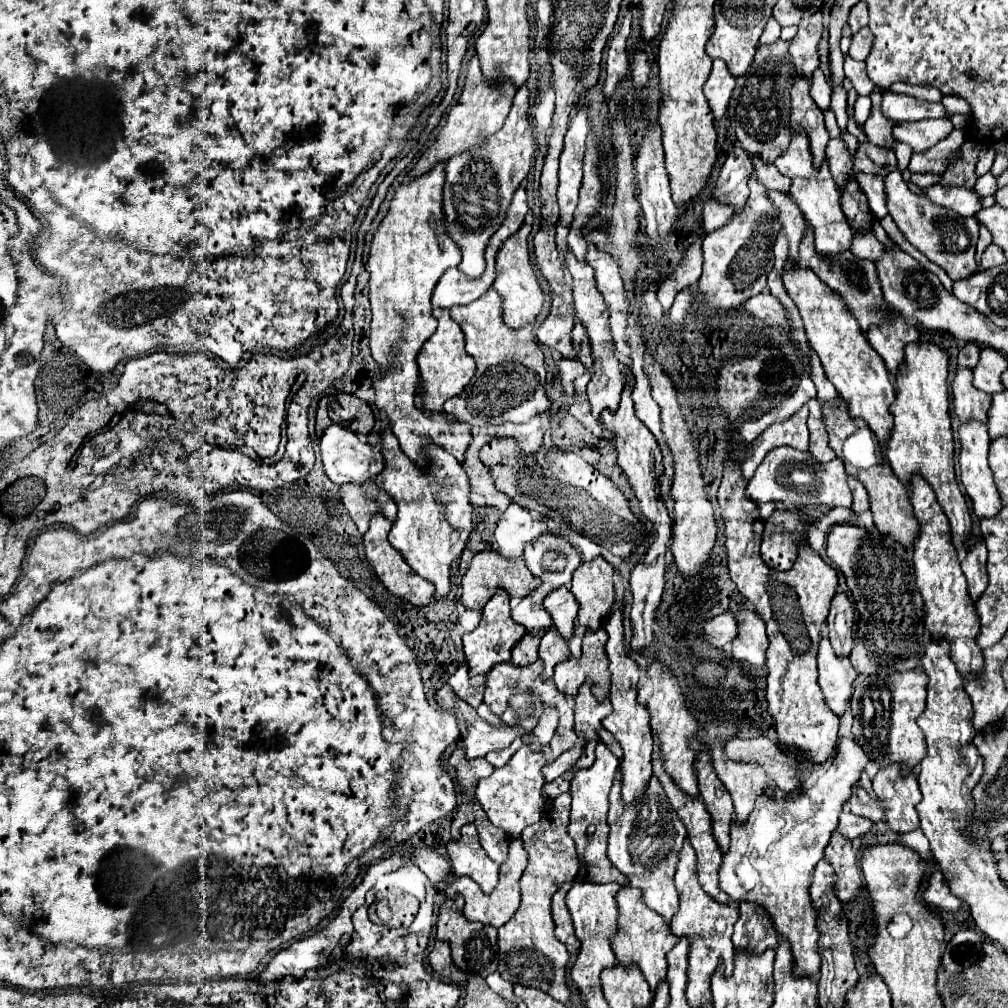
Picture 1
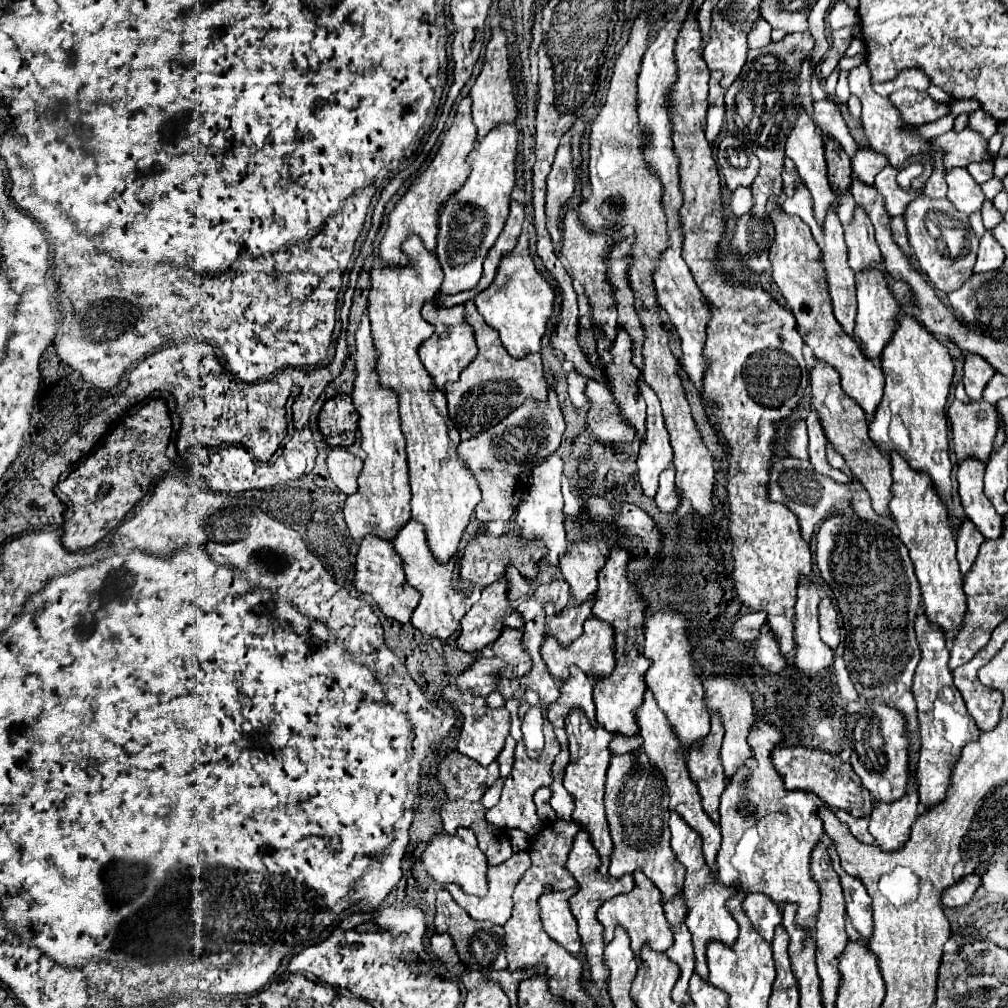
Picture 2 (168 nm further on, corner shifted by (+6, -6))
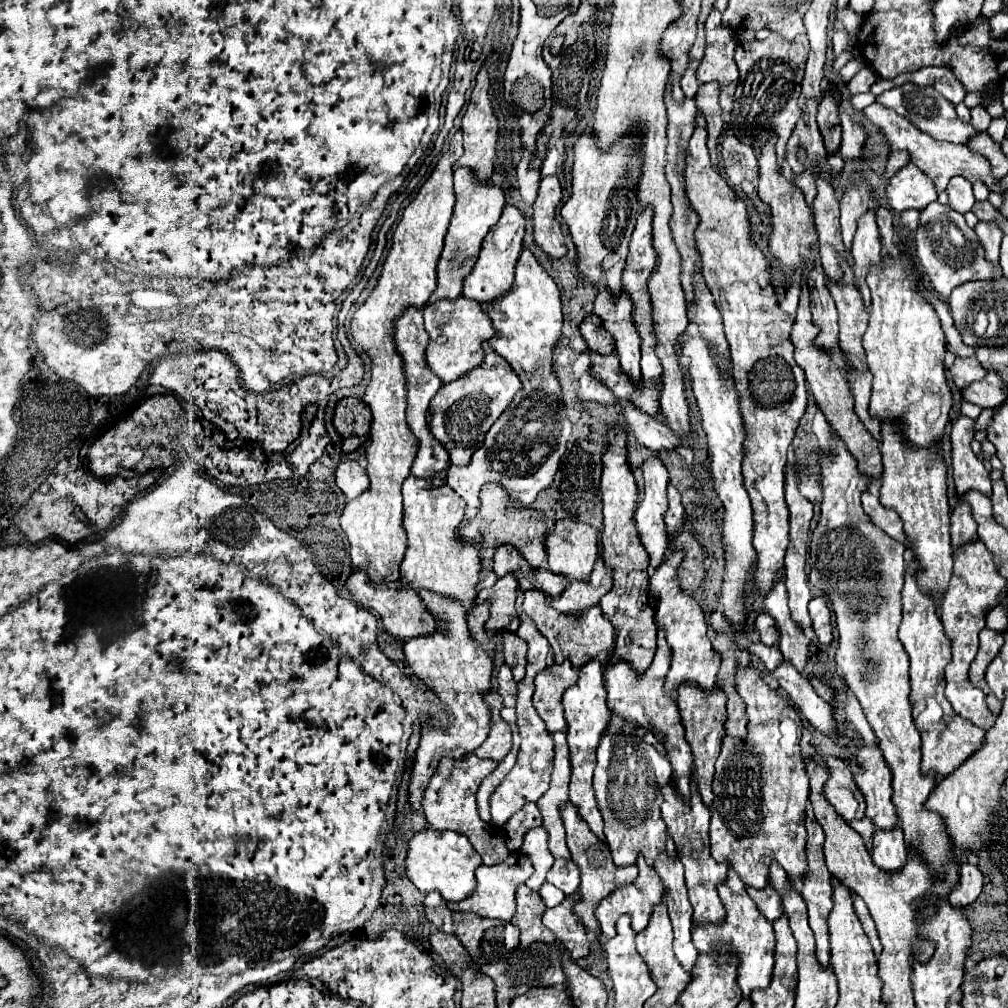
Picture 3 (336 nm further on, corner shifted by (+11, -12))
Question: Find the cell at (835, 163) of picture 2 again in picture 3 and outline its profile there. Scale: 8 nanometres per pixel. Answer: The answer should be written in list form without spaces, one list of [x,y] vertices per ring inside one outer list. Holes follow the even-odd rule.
[[[827,94],[823,96],[817,112],[817,124],[825,142],[825,150],[831,156],[839,144],[841,144],[841,126],[839,126],[839,116],[837,116],[837,104],[839,96],[837,94]]]

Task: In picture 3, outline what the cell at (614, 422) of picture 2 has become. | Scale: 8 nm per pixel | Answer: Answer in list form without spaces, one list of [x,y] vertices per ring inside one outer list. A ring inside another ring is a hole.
[[[625,400],[617,402],[617,406],[623,406],[621,414],[627,424],[627,430],[635,434],[635,438],[641,446],[645,446],[653,452],[659,452],[663,448],[673,450],[679,444],[679,438],[673,436],[673,432],[669,432],[669,428],[665,428],[665,424],[661,424],[661,420],[639,412],[635,406],[631,406]]]

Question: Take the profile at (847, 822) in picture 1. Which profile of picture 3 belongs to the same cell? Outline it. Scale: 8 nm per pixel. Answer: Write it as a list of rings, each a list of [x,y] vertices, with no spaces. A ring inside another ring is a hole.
[[[869,818],[849,822],[849,826],[861,834],[861,838],[863,838],[863,842],[865,842],[867,850],[869,850],[869,848],[873,848],[873,842],[871,842],[871,838],[873,838],[873,822],[871,822]]]

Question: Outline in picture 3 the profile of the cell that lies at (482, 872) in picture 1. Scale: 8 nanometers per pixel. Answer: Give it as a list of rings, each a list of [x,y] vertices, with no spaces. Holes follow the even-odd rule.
[[[425,828],[417,832],[409,842],[407,852],[407,876],[421,890],[431,892],[437,890],[445,900],[465,900],[477,888],[475,870],[481,864],[481,856],[477,856],[471,842],[457,832],[437,832],[433,828]]]

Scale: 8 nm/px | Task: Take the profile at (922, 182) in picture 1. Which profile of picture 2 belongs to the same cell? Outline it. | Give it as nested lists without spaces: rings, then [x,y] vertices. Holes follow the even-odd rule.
[[[964,128],[962,132],[946,132],[938,138],[932,140],[934,146],[942,148],[946,152],[946,166],[956,168],[956,166],[968,166],[972,162],[984,162],[992,160],[994,156],[988,152],[988,140],[982,138],[980,132],[974,132],[970,128]]]

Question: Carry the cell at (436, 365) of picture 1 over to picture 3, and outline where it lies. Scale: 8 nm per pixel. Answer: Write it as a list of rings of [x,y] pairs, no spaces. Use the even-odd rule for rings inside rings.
[[[459,296],[455,300],[443,298],[433,304],[425,304],[423,318],[425,318],[425,330],[429,332],[429,346],[425,350],[425,360],[427,366],[441,378],[443,384],[461,378],[465,372],[473,370],[473,366],[481,364],[483,360],[481,342],[493,336],[493,326],[489,324],[491,318],[487,316],[487,312],[481,310],[479,302],[465,300],[465,296]]]

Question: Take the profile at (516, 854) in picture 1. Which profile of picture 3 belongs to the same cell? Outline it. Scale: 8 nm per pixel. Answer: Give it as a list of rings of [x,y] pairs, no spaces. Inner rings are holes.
[[[511,852],[509,858],[503,860],[501,864],[493,864],[493,866],[481,864],[475,872],[477,892],[473,892],[473,896],[469,896],[469,900],[463,900],[463,902],[451,902],[449,900],[447,906],[457,910],[457,912],[473,912],[481,918],[499,918],[503,922],[511,922],[511,918],[515,914],[515,890],[531,874],[533,874],[533,864],[529,862],[529,858],[521,852]]]

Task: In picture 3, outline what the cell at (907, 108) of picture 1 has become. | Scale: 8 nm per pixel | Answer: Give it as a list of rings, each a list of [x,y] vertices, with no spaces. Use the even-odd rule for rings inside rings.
[[[905,84],[899,88],[893,88],[889,92],[883,92],[881,96],[877,96],[877,102],[893,108],[897,114],[905,116],[911,124],[915,124],[921,132],[933,136],[935,140],[945,140],[945,142],[953,142],[953,144],[963,144],[965,140],[969,140],[969,136],[973,136],[977,130],[963,122],[957,114],[955,114],[955,106],[951,102],[947,102],[939,92],[935,92],[933,88],[919,88],[913,84]]]

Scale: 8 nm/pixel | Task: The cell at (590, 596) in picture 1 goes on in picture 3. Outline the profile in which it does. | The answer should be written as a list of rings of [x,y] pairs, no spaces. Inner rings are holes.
[[[559,520],[547,534],[547,568],[569,580],[589,580],[599,556],[597,530],[589,524]]]

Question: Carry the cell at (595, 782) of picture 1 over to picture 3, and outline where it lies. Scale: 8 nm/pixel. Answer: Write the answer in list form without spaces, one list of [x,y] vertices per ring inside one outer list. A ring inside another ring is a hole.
[[[591,660],[585,668],[579,670],[579,680],[575,686],[567,688],[563,694],[563,708],[567,720],[567,742],[569,742],[569,758],[571,758],[571,782],[569,782],[569,800],[577,808],[579,816],[589,824],[589,830],[599,838],[603,836],[603,818],[597,808],[595,790],[593,790],[593,770],[597,764],[595,750],[599,746],[605,728],[609,728],[611,712],[605,704],[605,686],[603,686],[603,672],[599,660]]]

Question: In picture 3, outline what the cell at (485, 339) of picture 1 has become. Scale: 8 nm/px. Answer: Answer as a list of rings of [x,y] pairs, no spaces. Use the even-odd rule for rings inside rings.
[[[483,342],[483,350],[485,360],[477,368],[455,382],[443,384],[431,400],[431,432],[447,446],[453,464],[469,462],[473,448],[477,448],[477,444],[485,438],[483,434],[495,424],[495,420],[507,410],[515,394],[521,390],[519,376],[513,372],[509,362],[501,360],[501,356],[497,356],[487,342]]]

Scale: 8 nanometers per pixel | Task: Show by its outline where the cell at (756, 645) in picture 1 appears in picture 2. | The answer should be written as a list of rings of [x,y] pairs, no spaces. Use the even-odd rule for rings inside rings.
[[[764,626],[760,636],[758,636],[754,656],[756,656],[758,664],[762,664],[766,670],[770,670],[774,674],[778,674],[778,672],[782,672],[786,668],[786,658],[782,658],[778,640],[774,638],[774,634],[770,634],[768,626]]]

